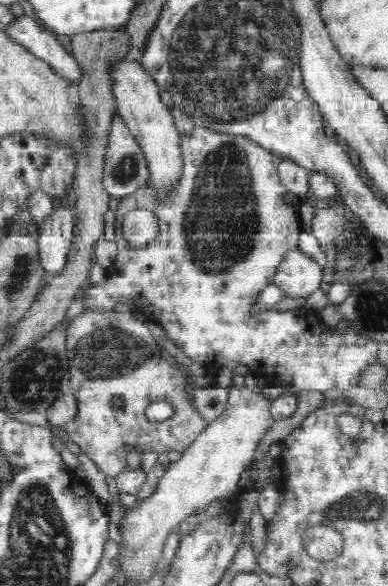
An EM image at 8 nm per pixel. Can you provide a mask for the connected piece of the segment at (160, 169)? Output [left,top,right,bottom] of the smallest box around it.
[109,55,183,194]

